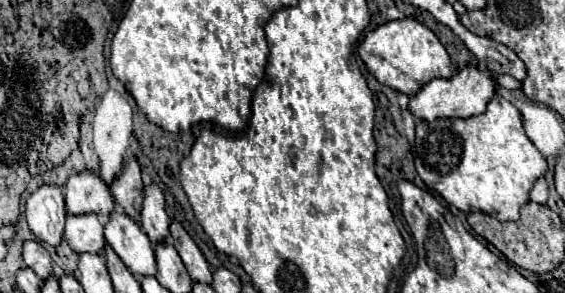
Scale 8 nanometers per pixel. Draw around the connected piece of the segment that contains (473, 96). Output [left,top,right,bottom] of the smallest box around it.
[407,67,495,121]

